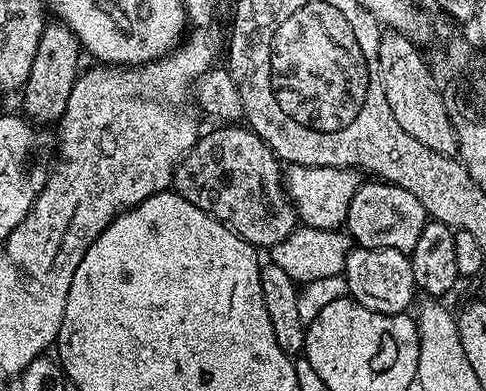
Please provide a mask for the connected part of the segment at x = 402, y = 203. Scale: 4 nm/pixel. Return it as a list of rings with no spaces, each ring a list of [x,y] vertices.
[[[364,180],[361,181],[358,192],[354,192],[354,198],[350,200],[346,230],[356,246],[394,248],[408,254],[414,244],[418,244],[418,236],[422,236],[422,228],[427,221],[428,214],[422,204],[418,204],[418,196],[406,192],[406,188],[394,182]]]

